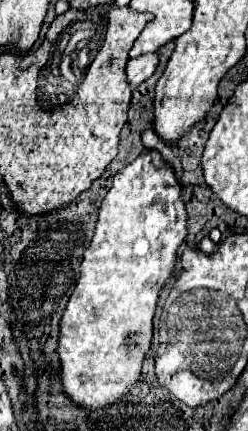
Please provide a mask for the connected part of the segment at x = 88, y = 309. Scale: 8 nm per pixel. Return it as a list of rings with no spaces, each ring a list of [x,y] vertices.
[[[156,150],[142,152],[132,164],[118,170],[112,178],[112,188],[100,206],[96,234],[90,248],[84,252],[80,280],[60,320],[58,356],[62,360],[64,392],[88,410],[104,408],[126,398],[130,388],[140,380],[140,366],[150,350],[158,292],[172,276],[176,266],[176,250],[186,238],[186,208],[180,196],[180,184],[174,170]]]

